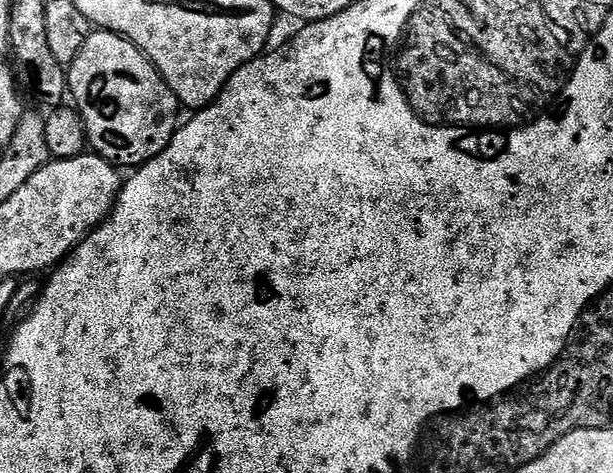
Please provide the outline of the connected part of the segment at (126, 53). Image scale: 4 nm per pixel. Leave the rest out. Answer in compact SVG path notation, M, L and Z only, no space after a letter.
M90 30L87 41L83 41L83 49L79 49L79 57L68 64L67 91L71 99L73 95L77 102L73 103L84 123L88 146L121 169L136 169L156 159L159 153L163 153L163 149L167 149L173 132L179 126L179 104L173 90L165 84L165 78L157 72L157 66L147 58L144 51L116 31Z

